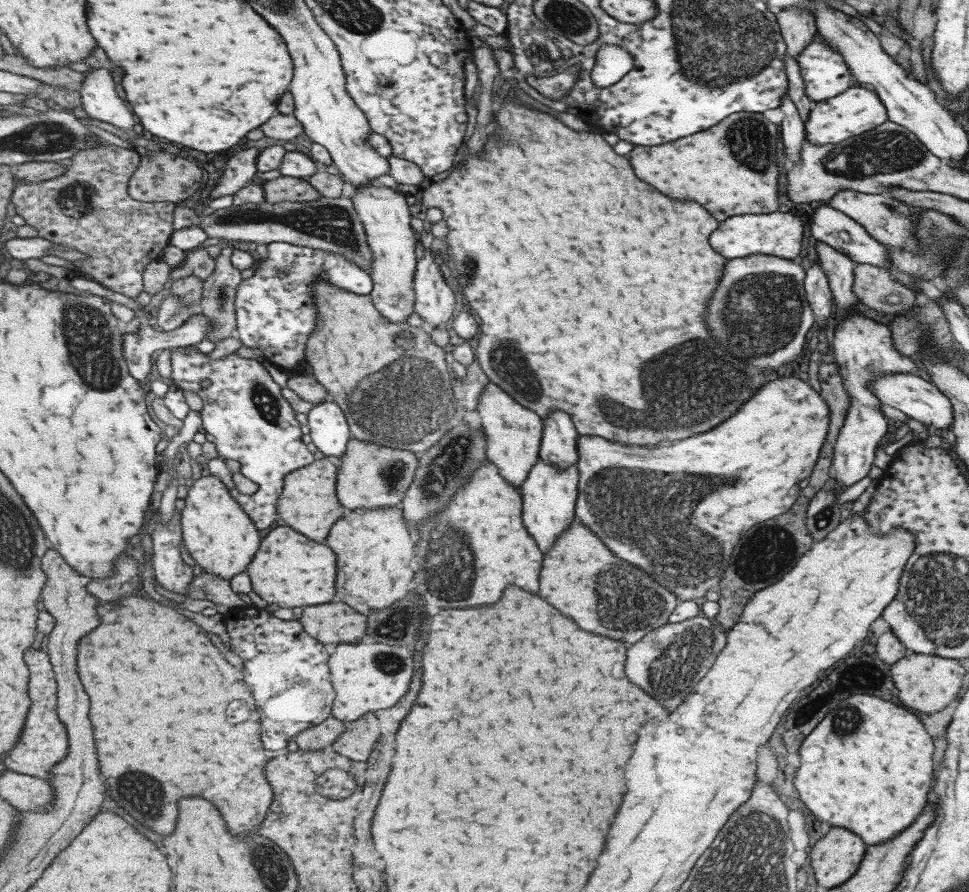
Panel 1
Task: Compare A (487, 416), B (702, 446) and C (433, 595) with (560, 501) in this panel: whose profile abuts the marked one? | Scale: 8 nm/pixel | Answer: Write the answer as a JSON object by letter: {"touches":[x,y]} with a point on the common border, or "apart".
{"A":{"touches":[526,473]},"B":{"touches":[576,489]},"C":{"touches":[524,527]}}

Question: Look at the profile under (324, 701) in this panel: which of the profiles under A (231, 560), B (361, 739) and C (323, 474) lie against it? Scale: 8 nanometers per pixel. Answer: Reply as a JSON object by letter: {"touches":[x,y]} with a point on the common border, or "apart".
{"A":"apart","B":"apart","C":"apart"}

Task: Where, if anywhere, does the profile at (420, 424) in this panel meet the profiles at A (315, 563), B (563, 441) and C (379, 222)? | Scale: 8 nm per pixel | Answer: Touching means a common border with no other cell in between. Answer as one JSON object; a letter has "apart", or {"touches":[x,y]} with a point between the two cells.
{"A":"apart","B":"apart","C":{"touches":[382,312]}}

